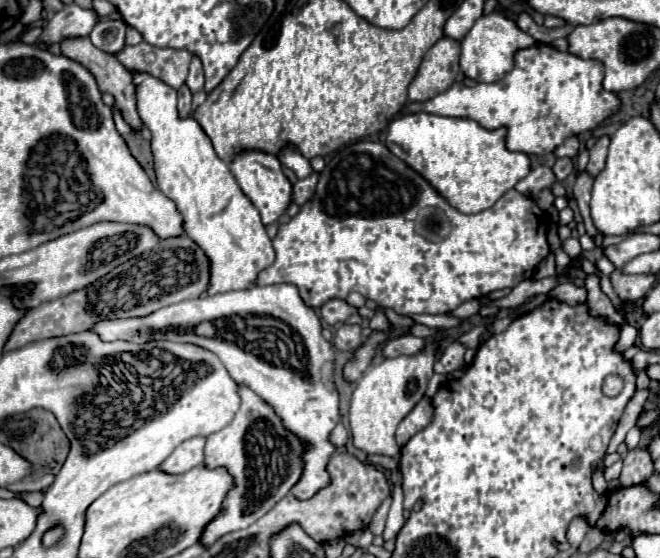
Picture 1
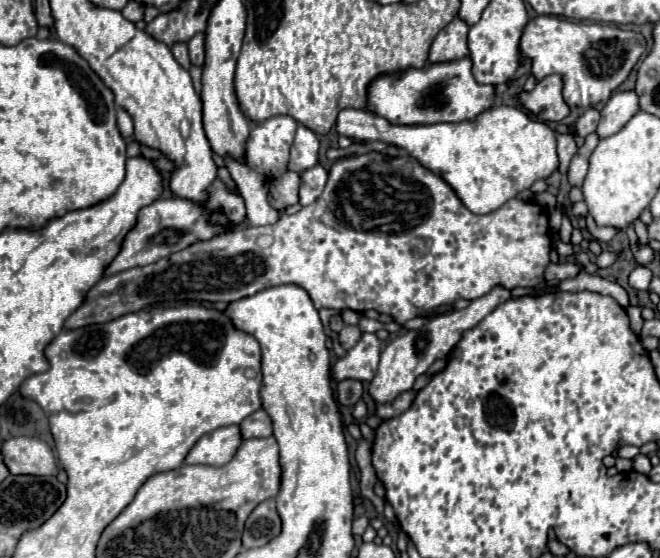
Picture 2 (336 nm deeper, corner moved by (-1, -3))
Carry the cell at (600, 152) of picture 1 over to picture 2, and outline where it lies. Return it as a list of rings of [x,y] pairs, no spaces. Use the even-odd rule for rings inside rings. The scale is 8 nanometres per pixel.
[[[616,92],[606,106],[602,108],[602,120],[598,124],[598,138],[608,138],[616,132],[620,132],[620,128],[638,112],[638,96],[634,92]]]

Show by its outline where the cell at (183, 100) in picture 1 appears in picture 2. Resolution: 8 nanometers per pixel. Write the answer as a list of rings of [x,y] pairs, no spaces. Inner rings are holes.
[[[178,42],[178,44],[174,44],[172,46],[172,54],[174,54],[174,58],[176,58],[176,62],[184,68],[184,70],[188,70],[190,68],[190,58],[188,58],[188,46],[184,44],[184,42]]]

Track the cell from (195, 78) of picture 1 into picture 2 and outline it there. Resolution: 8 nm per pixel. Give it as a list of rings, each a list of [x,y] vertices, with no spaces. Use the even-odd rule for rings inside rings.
[[[196,34],[188,42],[188,50],[190,50],[190,62],[194,66],[202,66],[204,64],[204,34]]]

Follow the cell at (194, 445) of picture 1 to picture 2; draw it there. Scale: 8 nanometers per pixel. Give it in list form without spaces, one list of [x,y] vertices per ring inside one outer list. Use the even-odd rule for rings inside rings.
[[[224,426],[210,434],[204,434],[188,452],[186,464],[210,464],[224,466],[232,460],[242,442],[238,426]]]

